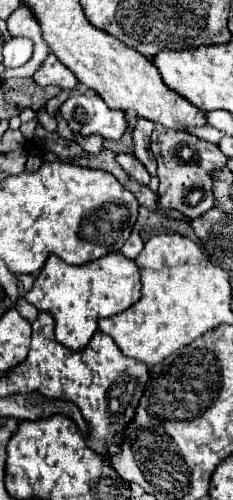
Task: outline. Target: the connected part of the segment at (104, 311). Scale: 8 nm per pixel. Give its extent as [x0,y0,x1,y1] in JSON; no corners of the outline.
[24,252,142,350]

